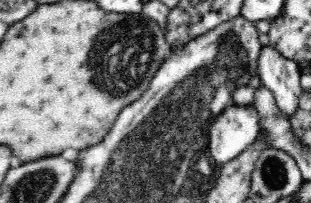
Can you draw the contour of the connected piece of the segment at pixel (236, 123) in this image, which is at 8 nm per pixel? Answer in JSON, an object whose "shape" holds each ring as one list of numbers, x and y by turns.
{"shape":[[252,106,225,107,209,131,207,152,215,165,234,160,259,138,260,116]]}

